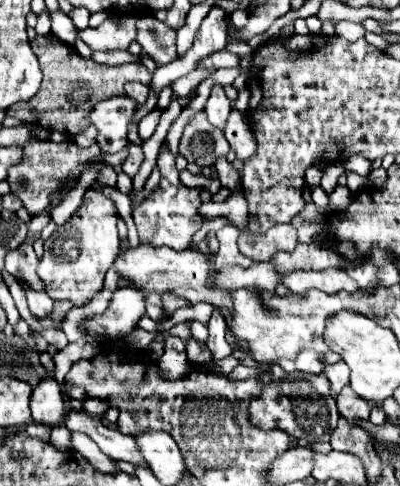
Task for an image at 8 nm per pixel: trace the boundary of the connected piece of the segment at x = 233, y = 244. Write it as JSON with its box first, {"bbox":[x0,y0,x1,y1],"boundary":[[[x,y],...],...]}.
{"bbox":[215,225,253,268],"boundary":[[[227,225],[221,231],[217,231],[219,242],[219,251],[215,257],[217,268],[220,268],[226,261],[246,268],[252,265],[253,261],[242,255],[237,249],[237,237],[239,237],[239,229],[233,225]]]}

